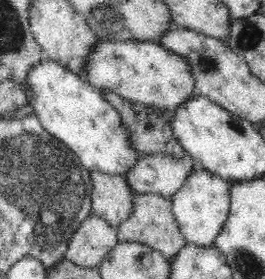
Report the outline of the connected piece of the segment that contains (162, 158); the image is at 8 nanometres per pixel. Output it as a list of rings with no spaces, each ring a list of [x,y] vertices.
[[[161,152],[143,155],[124,177],[135,194],[153,193],[171,199],[196,168],[187,153],[179,157]]]

